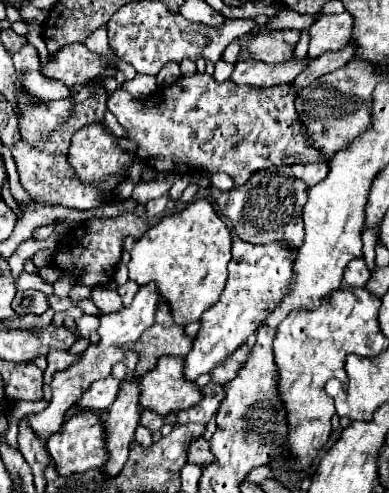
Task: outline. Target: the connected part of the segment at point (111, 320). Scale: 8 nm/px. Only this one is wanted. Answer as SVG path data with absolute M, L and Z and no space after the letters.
M142 286L132 302L130 308L122 308L114 314L108 314L108 316L100 316L100 328L98 328L98 334L100 334L100 344L98 346L88 346L82 354L82 358L72 364L70 368L66 370L60 370L54 374L52 378L52 398L48 402L48 406L38 412L38 414L28 414L28 424L32 428L32 432L40 438L40 440L46 440L50 434L58 432L64 424L64 416L66 412L78 402L78 398L84 394L86 388L90 388L92 382L100 380L100 378L108 378L110 376L110 370L116 362L122 362L124 360L124 350L120 350L120 344L124 342L136 342L142 332L152 326L152 316L156 312L156 306L158 306L158 300L160 300L160 294L156 294L156 286Z

